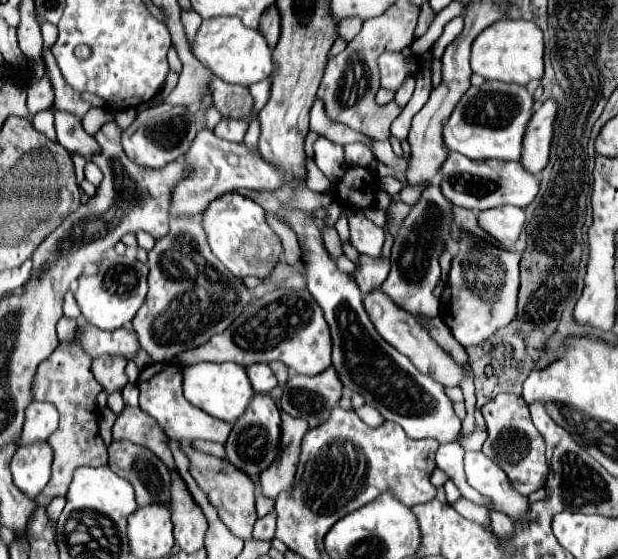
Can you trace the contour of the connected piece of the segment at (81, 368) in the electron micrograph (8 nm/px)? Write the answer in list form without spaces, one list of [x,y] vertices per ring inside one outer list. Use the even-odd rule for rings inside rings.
[[[77,340],[71,344],[61,344],[45,362],[39,364],[31,392],[33,400],[51,402],[59,410],[59,426],[47,440],[53,448],[53,474],[49,484],[37,496],[39,504],[49,504],[55,496],[67,494],[73,472],[77,468],[107,464],[107,448],[99,438],[97,426],[97,380],[91,372],[91,358],[79,348]]]

